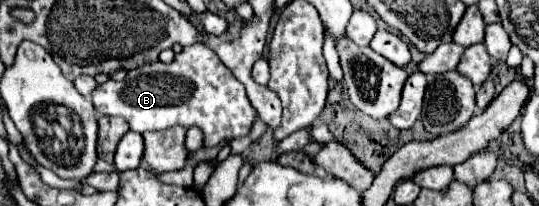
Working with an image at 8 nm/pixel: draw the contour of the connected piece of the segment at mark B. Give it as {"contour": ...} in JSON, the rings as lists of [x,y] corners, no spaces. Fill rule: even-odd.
{"contour":[[[203,42],[185,46],[179,54],[175,54],[175,60],[171,64],[153,62],[153,64],[145,64],[145,66],[129,70],[127,78],[121,82],[107,80],[99,84],[91,96],[93,96],[93,106],[99,114],[121,116],[131,124],[131,130],[139,134],[147,130],[167,130],[173,126],[183,126],[183,128],[197,126],[203,132],[203,148],[213,148],[213,146],[219,146],[221,142],[247,136],[251,132],[253,122],[257,120],[257,112],[251,106],[243,84],[235,80],[235,76],[225,68],[225,64],[221,64],[217,54],[213,54],[213,50]]]}

